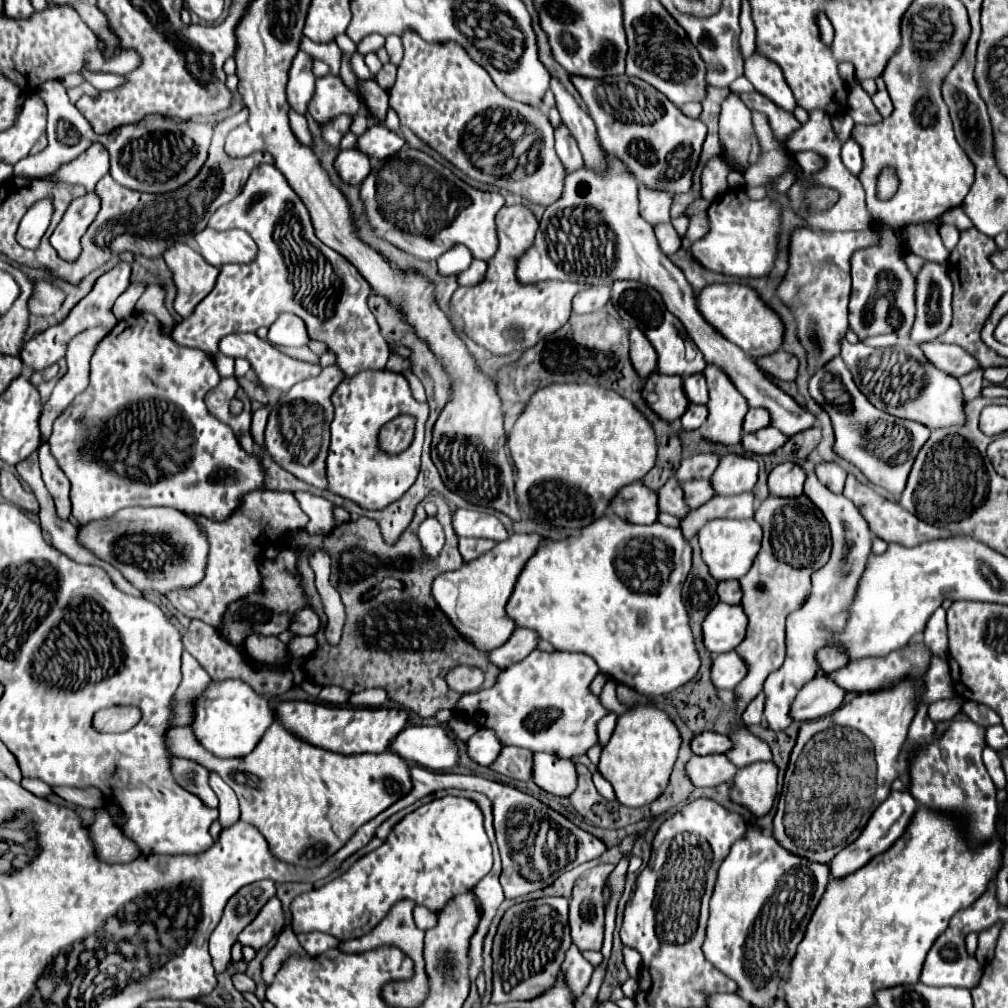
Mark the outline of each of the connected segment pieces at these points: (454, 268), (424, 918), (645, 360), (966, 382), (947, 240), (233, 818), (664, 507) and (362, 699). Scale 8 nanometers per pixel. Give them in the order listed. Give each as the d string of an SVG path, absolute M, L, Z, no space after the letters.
M456 245L438 259L438 269L442 275L458 275L466 271L472 263L472 253L464 245Z
M416 907L414 909L414 921L416 921L416 925L420 927L420 929L428 929L428 927L434 927L436 923L436 913L434 911L430 911L430 909L426 909L426 907Z
M636 327L630 331L630 359L636 373L642 379L646 379L656 369L656 363L658 363L658 355L654 347L646 339L646 335Z
M978 369L974 373L968 373L968 375L960 377L958 381L962 385L962 393L964 393L966 401L972 401L972 399L980 397L980 391L982 391L982 369Z
M940 225L940 237L942 237L946 249L952 249L958 243L958 235L960 235L960 231L954 225Z
M210 773L210 787L214 789L214 793L220 799L218 821L222 823L222 827L236 823L240 819L240 809L238 809L238 799L236 799L236 793L232 791L232 787L226 785L218 773Z
M670 477L668 485L658 489L658 507L660 513L670 513L676 517L684 517L690 513L690 507L684 501L682 483L676 477Z
M368 689L350 695L350 705L354 707L382 707L388 703L388 693L384 689Z

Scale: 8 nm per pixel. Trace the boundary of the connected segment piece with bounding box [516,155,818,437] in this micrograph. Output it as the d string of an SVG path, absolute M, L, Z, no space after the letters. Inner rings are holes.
M606 155L606 169L594 171L586 165L566 177L562 197L548 205L536 241L518 261L518 279L522 283L536 283L546 279L576 281L580 285L606 285L610 281L640 281L654 287L670 313L674 313L686 327L688 337L702 351L706 363L720 365L720 369L732 377L736 389L746 397L750 407L764 407L770 411L774 427L788 437L802 433L818 425L818 417L800 407L790 395L774 385L766 373L762 373L754 359L748 357L738 345L722 337L698 311L698 293L686 281L678 265L674 265L660 249L654 227L648 225L638 213L638 181L632 171L612 155ZM568 225L568 227L564 227ZM610 243L614 253L610 255Z

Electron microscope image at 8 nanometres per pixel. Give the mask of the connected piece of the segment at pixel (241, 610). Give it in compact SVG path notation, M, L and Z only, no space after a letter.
M282 549L276 561L264 559L260 565L260 573L264 577L264 591L232 603L224 615L222 635L226 641L232 641L232 645L238 649L242 649L244 639L248 635L254 635L254 633L280 635L282 631L288 629L294 613L298 609L308 607L308 599L306 599L306 593L302 589L302 575L298 571L298 551Z

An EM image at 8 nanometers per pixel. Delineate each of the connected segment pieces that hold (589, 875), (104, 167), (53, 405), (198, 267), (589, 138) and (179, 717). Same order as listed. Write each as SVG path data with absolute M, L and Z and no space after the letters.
M598 865L582 873L570 899L572 941L580 951L600 951L604 941L604 897L602 889L614 865Z
M95 142L80 157L68 161L68 165L60 165L56 173L42 179L46 181L52 179L54 183L60 185L66 183L66 185L82 185L86 189L94 189L96 181L100 181L100 177L104 177L110 169L108 154L102 144Z
M92 327L76 335L66 353L68 361L68 373L56 383L50 399L44 405L42 417L40 417L40 431L42 439L48 439L52 433L54 419L70 405L70 401L80 395L88 387L90 377L90 357L96 349L96 345L102 341L102 337L108 333L104 327Z
M186 243L168 247L166 263L172 269L172 279L178 291L174 309L180 317L188 317L194 307L214 289L218 269L206 263L204 257Z
M556 77L550 79L550 89L556 97L556 109L560 111L562 121L568 125L570 133L578 141L578 147L584 155L584 163L600 169L604 165L604 153L600 151L602 147L598 143L596 125L594 125L592 117L580 109L576 99L566 91L566 87Z
M182 653L182 683L172 699L172 727L188 727L192 725L192 717L196 715L196 701L210 685L208 673L200 667L200 663L188 653Z

